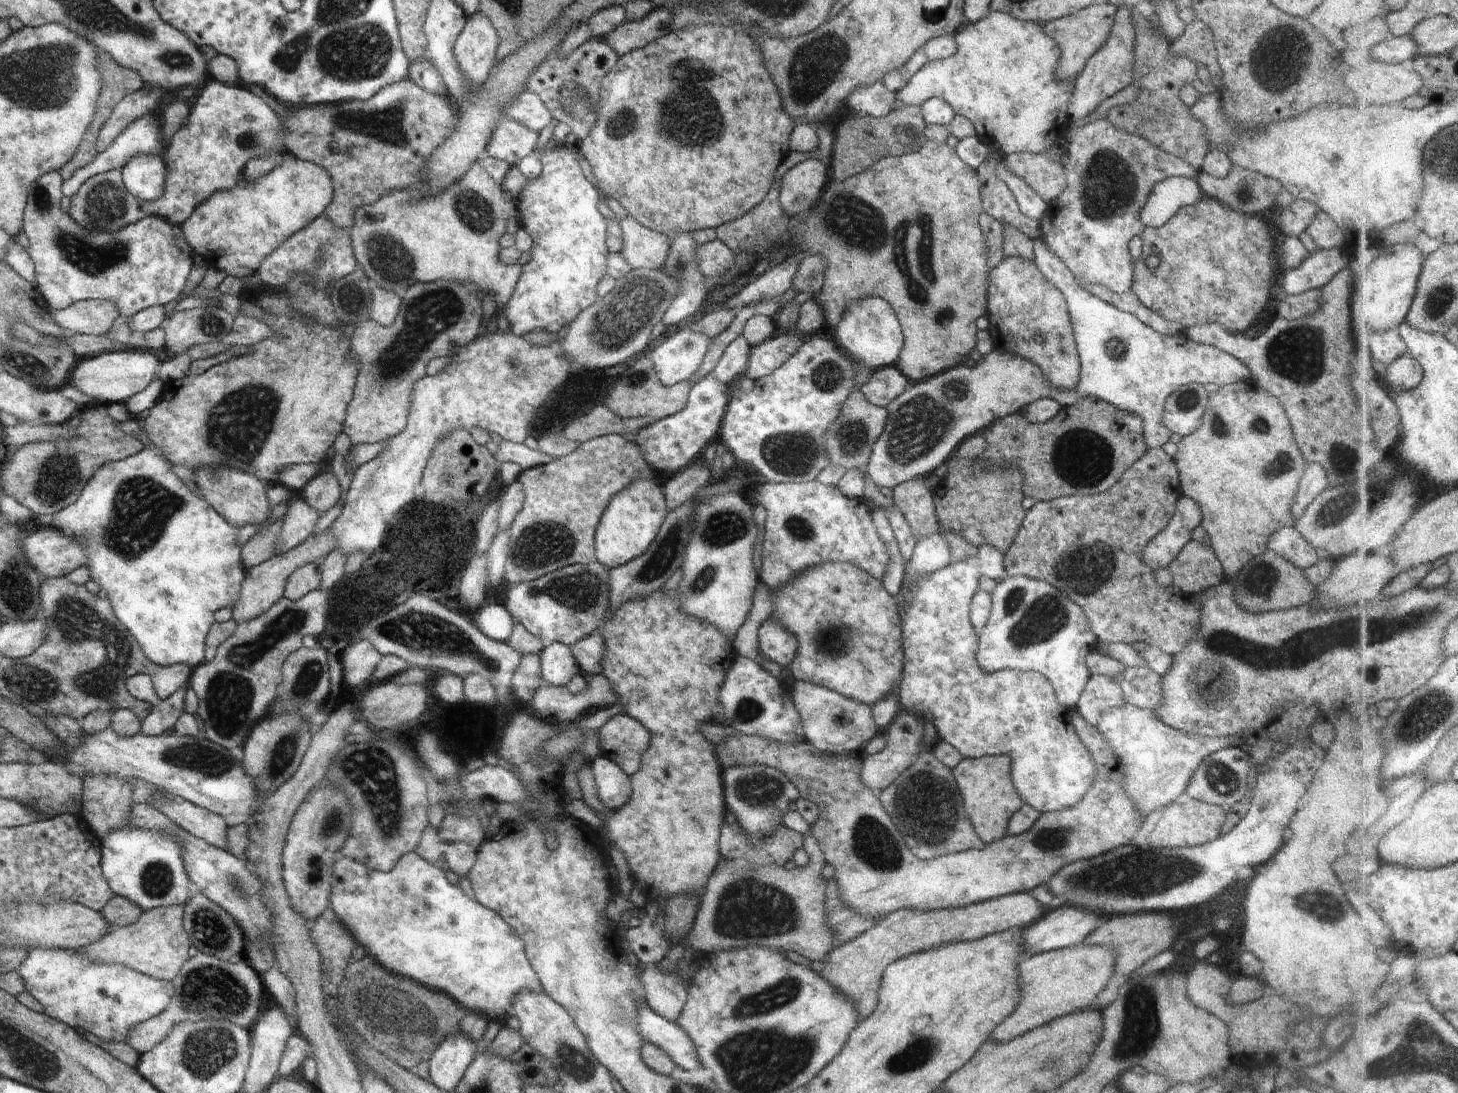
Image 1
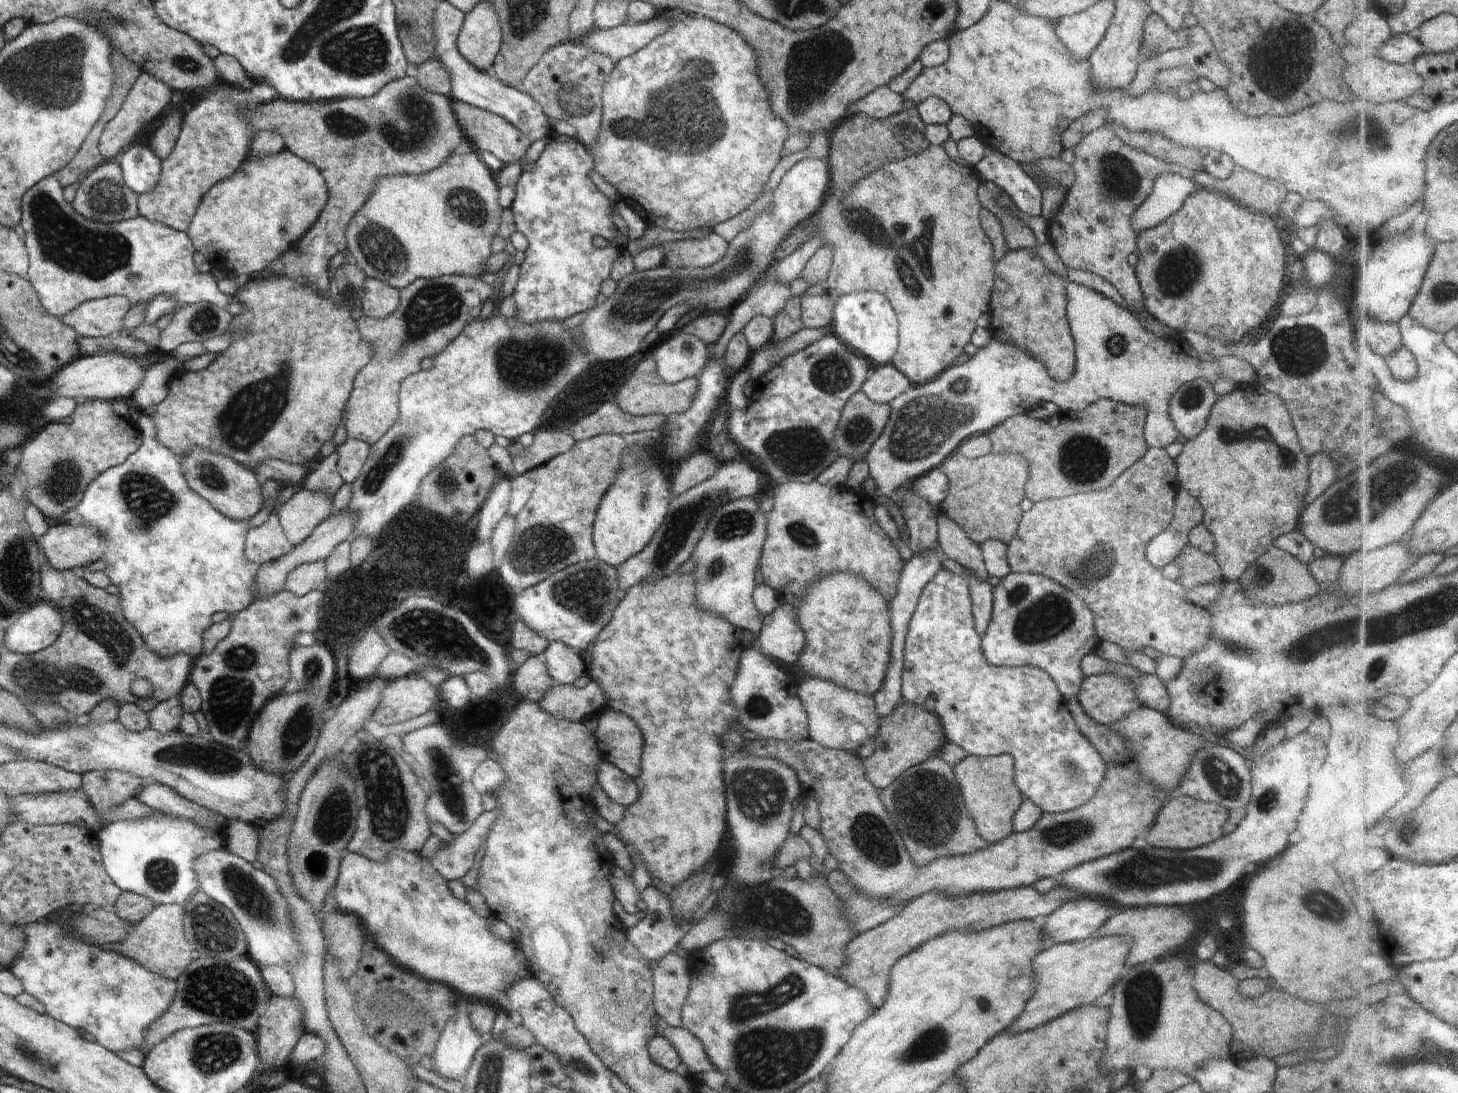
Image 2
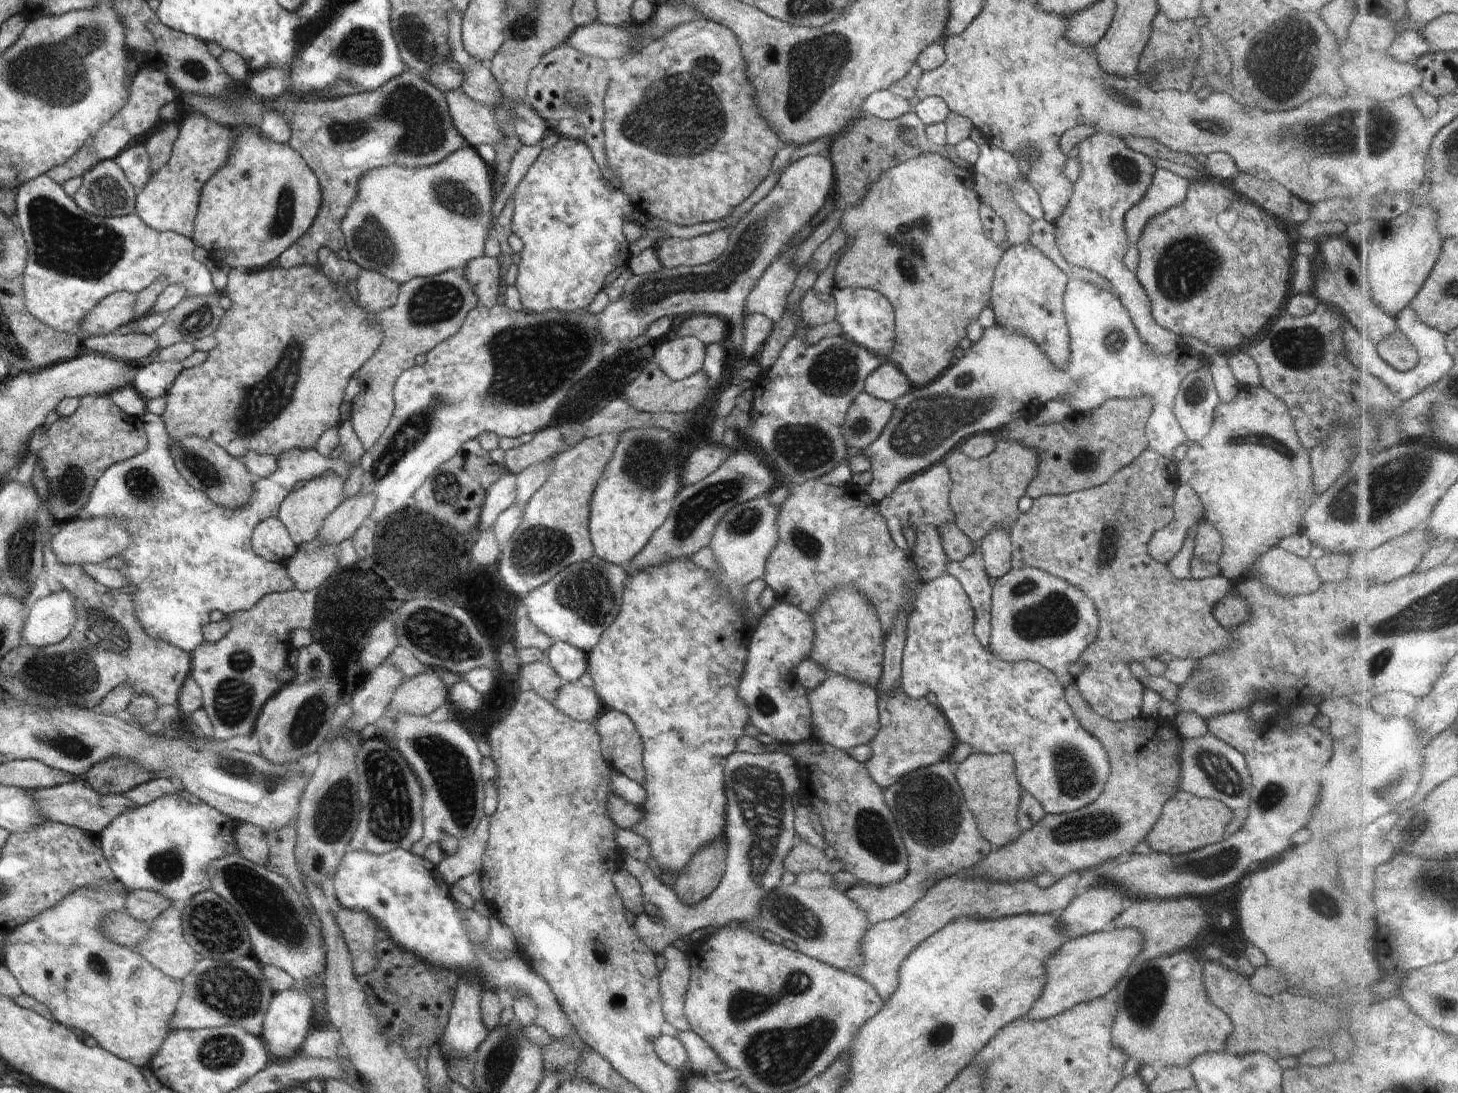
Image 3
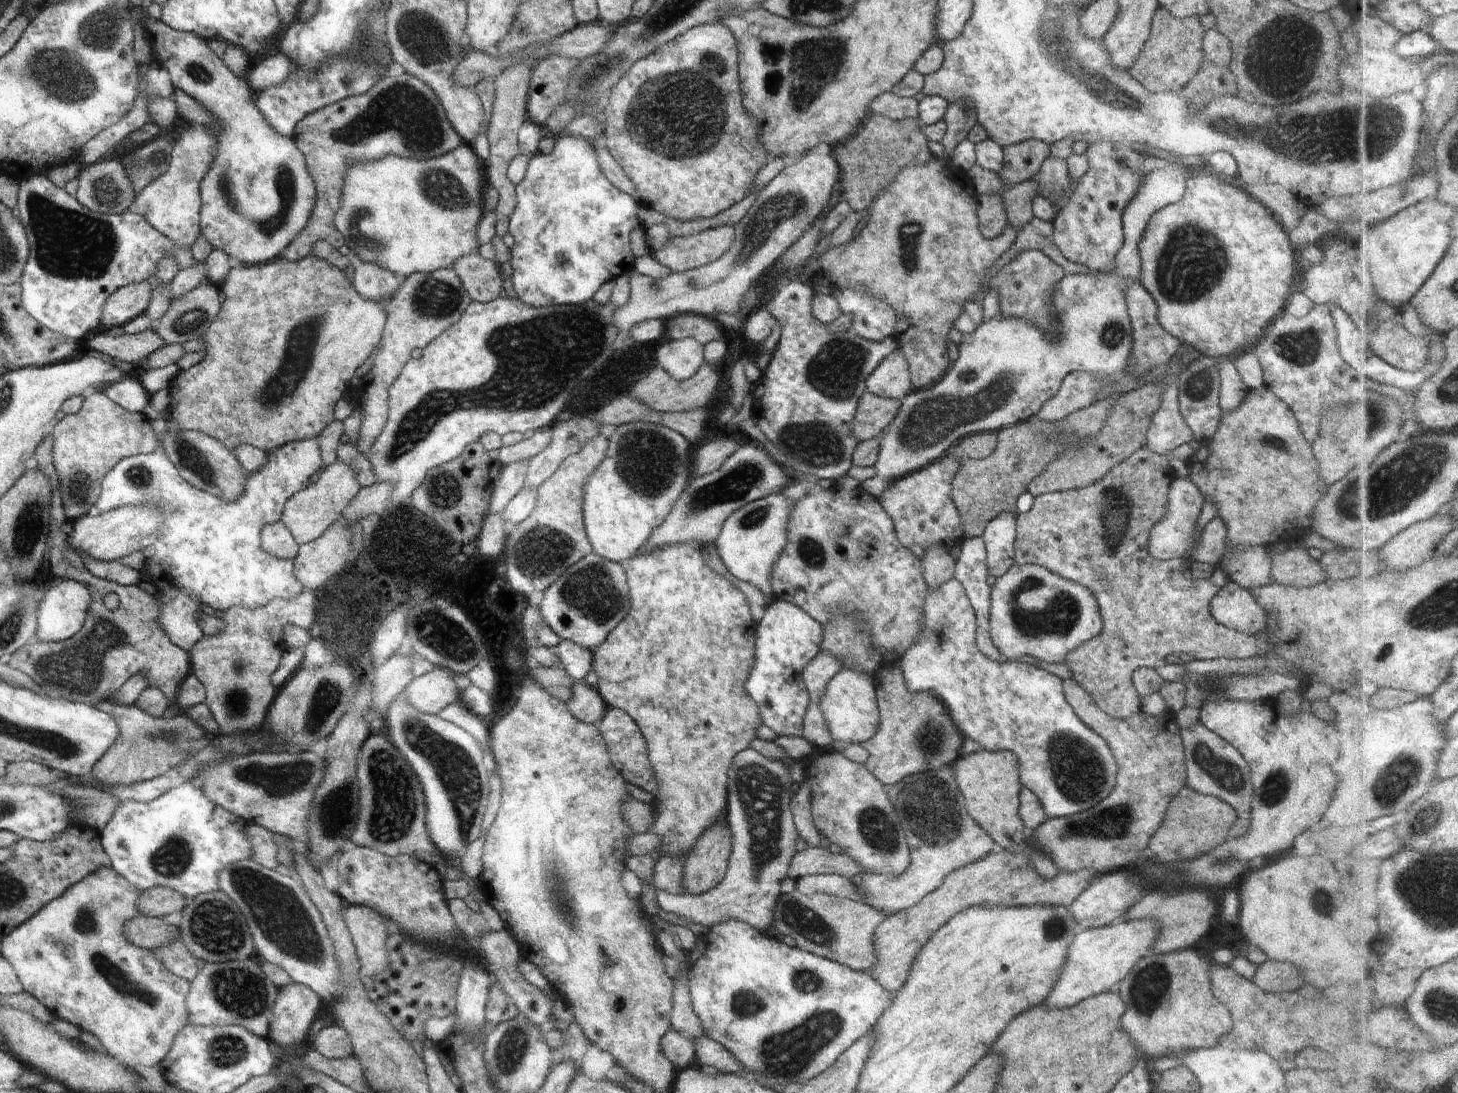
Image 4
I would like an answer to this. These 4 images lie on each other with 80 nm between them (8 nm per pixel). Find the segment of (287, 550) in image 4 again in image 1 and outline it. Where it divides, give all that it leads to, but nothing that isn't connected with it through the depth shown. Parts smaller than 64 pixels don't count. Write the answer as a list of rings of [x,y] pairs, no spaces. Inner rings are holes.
[[[282,519],[270,522],[268,529],[256,533],[241,548],[241,561],[246,570],[259,565],[277,554],[277,541],[279,540]]]

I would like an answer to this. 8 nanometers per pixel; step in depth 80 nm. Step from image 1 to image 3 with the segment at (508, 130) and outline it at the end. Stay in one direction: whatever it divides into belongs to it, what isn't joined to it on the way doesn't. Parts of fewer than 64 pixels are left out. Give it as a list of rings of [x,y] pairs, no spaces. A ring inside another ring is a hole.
[[[462,89],[443,93],[452,122],[468,145],[474,148],[480,145],[494,146],[506,138],[486,105],[473,101]]]

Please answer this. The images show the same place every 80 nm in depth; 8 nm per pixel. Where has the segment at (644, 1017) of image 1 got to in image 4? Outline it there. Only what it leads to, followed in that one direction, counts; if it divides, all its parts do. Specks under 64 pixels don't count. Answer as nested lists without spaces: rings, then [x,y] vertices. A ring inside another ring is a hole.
[[[706,1035],[697,1039],[690,1039],[695,1046],[696,1066],[712,1066],[722,1074],[736,1074],[742,1070],[742,1064],[724,1049],[720,1043]]]

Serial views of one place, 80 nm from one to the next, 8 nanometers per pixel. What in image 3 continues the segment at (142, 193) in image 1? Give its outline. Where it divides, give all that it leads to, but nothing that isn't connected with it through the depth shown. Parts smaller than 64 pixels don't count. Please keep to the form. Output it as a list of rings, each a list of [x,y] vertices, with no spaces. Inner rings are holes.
[[[132,142],[114,158],[116,164],[124,171],[126,178],[133,184],[136,191],[142,190],[143,186],[151,177],[149,156],[142,143]]]

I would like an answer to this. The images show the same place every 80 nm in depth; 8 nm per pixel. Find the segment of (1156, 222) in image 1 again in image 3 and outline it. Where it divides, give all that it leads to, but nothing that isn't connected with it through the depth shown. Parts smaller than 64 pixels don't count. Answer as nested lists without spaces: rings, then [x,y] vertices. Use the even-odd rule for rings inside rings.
[[[1157,168],[1143,198],[1127,210],[1124,218],[1129,245],[1122,262],[1129,271],[1137,272],[1139,265],[1137,242],[1149,218],[1182,204],[1186,198],[1189,181],[1171,171]]]

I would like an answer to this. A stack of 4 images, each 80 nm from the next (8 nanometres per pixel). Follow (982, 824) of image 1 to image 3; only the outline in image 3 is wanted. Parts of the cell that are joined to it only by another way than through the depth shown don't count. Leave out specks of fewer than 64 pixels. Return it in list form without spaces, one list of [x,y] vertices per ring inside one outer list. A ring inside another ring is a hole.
[[[978,753],[970,755],[961,763],[957,763],[955,772],[957,784],[965,798],[969,811],[974,815],[980,834],[991,842],[994,848],[1007,847],[1013,843],[1024,832],[1017,823],[1017,814],[1021,803],[1021,794],[1023,792],[1015,773],[1015,760],[1010,753],[1000,753],[989,755]]]

